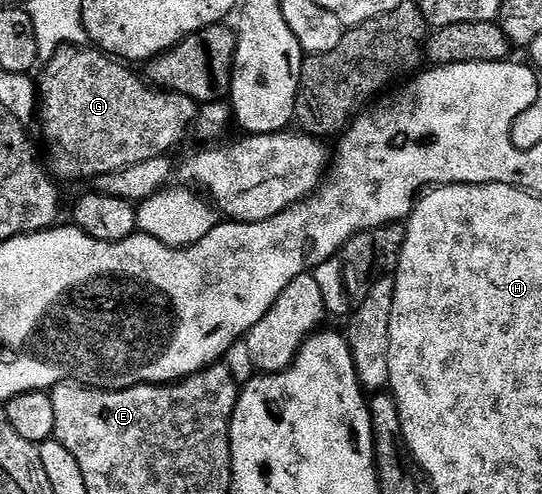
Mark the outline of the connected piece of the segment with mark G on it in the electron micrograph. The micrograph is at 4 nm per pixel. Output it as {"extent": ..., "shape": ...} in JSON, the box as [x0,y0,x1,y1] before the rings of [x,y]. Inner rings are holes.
{"extent":[38,50,198,177],"shape":[[[99,50],[80,51],[77,55],[72,55],[69,59],[64,59],[61,63],[56,63],[41,79],[38,79],[38,123],[44,126],[44,135],[61,151],[64,156],[61,157],[60,171],[64,175],[76,175],[81,171],[84,175],[93,175],[99,177],[101,175],[110,175],[114,171],[122,171],[125,167],[133,167],[139,163],[149,163],[151,159],[159,159],[167,156],[168,151],[172,151],[184,139],[184,130],[187,129],[188,123],[192,123],[198,119],[198,107],[191,99],[173,97],[171,94],[165,93],[160,89],[153,89],[143,78],[140,79],[131,71],[131,66],[125,65],[123,62],[117,61],[115,58],[109,57],[107,54],[101,53]]]}

